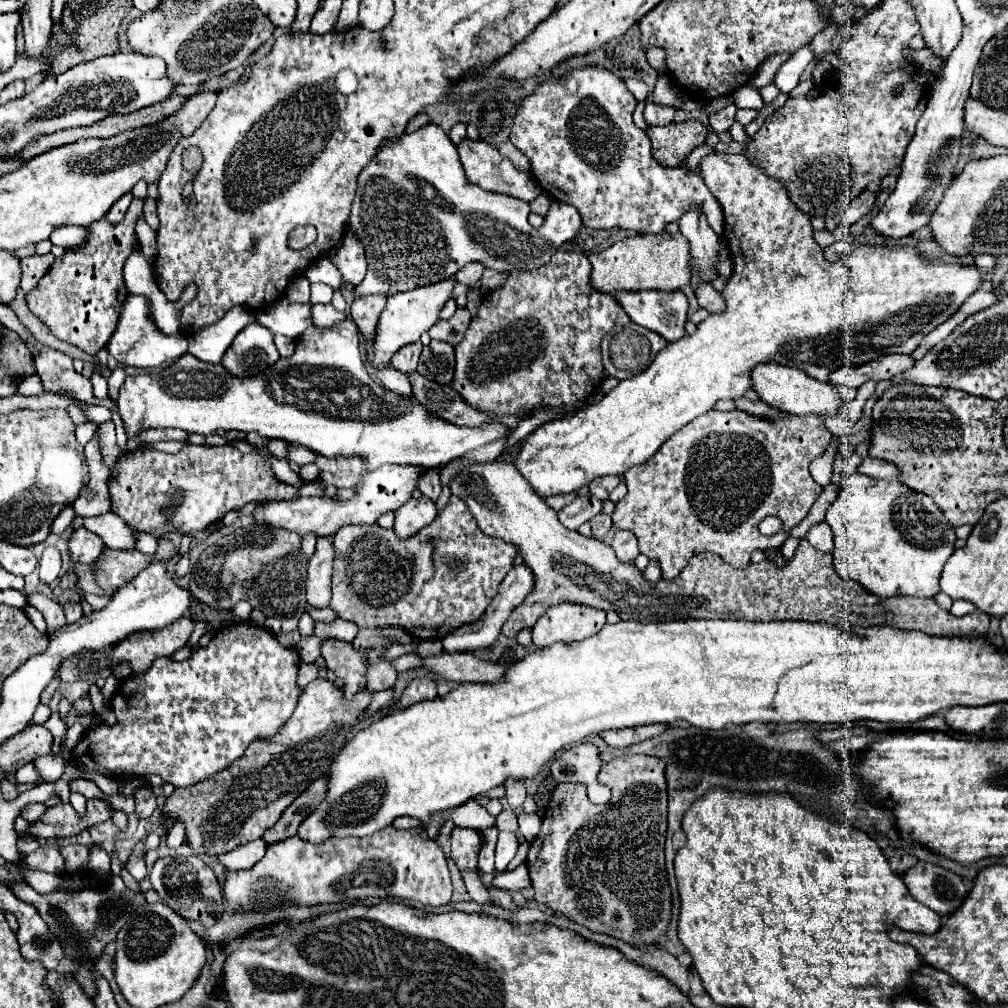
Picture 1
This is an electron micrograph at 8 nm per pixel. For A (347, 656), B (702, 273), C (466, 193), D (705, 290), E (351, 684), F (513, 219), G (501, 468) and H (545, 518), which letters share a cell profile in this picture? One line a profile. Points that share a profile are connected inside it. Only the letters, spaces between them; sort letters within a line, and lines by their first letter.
A E
B
C F
D
G H

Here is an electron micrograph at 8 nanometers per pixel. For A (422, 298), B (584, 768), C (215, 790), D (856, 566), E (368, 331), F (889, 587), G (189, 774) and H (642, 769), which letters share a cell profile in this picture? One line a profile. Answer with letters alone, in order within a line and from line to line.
A
B
C
D F
E
G
H

